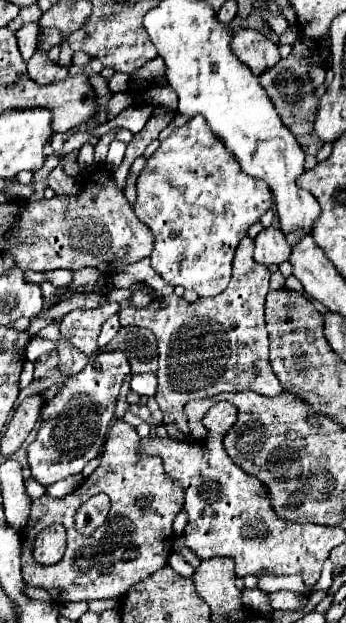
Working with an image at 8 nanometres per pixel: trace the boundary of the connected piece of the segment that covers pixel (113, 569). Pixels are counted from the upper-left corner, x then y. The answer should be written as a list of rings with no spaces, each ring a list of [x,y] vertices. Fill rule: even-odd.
[[[116,419],[104,445],[100,467],[74,493],[62,499],[42,495],[40,499],[32,501],[28,523],[22,529],[22,577],[28,585],[46,589],[60,603],[120,599],[130,585],[156,573],[168,563],[174,539],[172,523],[182,511],[184,487],[164,473],[162,459],[158,455],[144,455],[138,451],[138,447],[138,431],[132,425]],[[96,493],[108,493],[112,499],[112,509],[106,523],[96,529],[94,535],[86,537],[74,529],[72,505],[82,505]],[[138,499],[146,501],[146,507],[140,507]],[[56,521],[60,521],[68,533],[64,559],[60,559],[56,565],[40,565],[30,555],[30,541],[40,533],[40,529]]]

